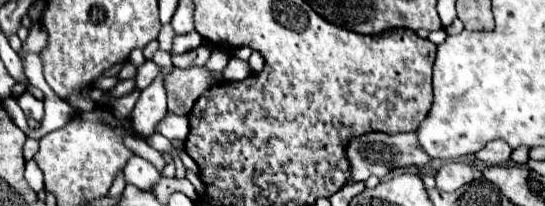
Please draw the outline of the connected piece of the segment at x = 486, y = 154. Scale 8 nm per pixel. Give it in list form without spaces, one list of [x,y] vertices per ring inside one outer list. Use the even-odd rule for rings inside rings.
[[[492,140],[488,146],[476,152],[476,158],[480,158],[482,162],[490,162],[490,164],[506,164],[510,160],[510,154],[512,154],[512,148],[508,148],[504,140]]]

